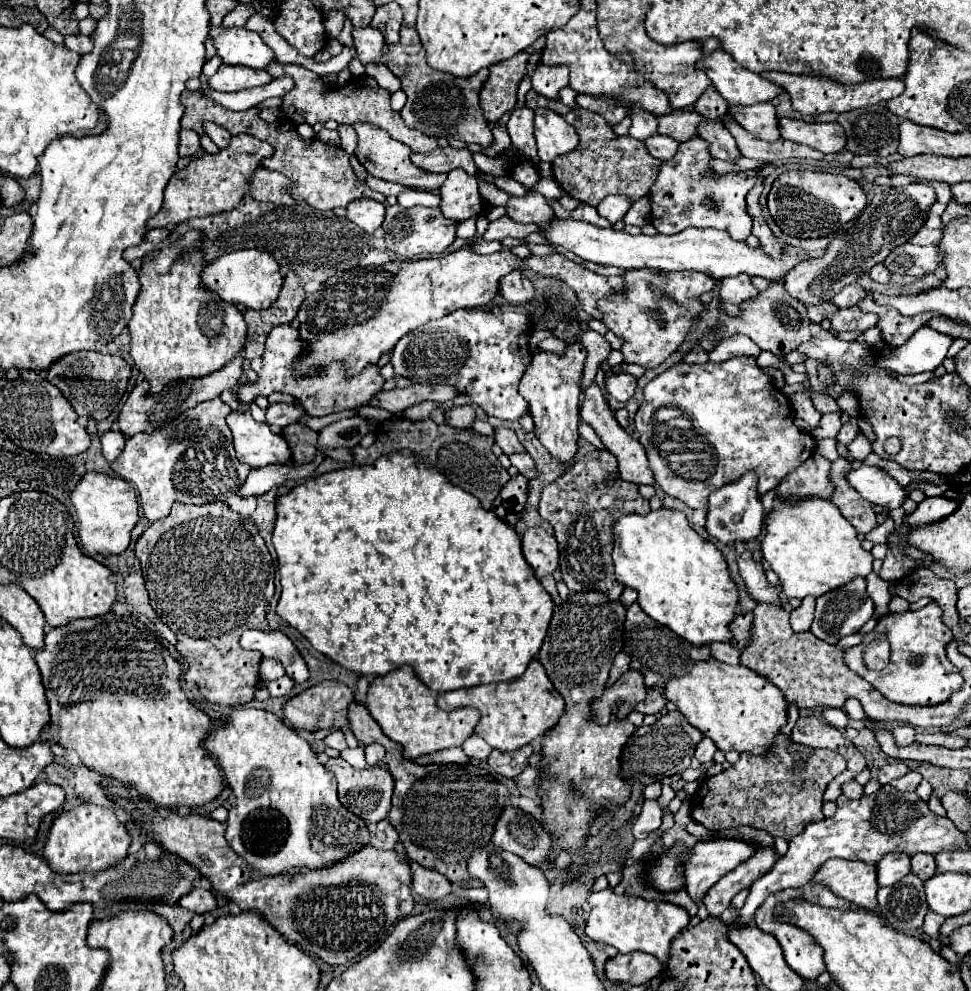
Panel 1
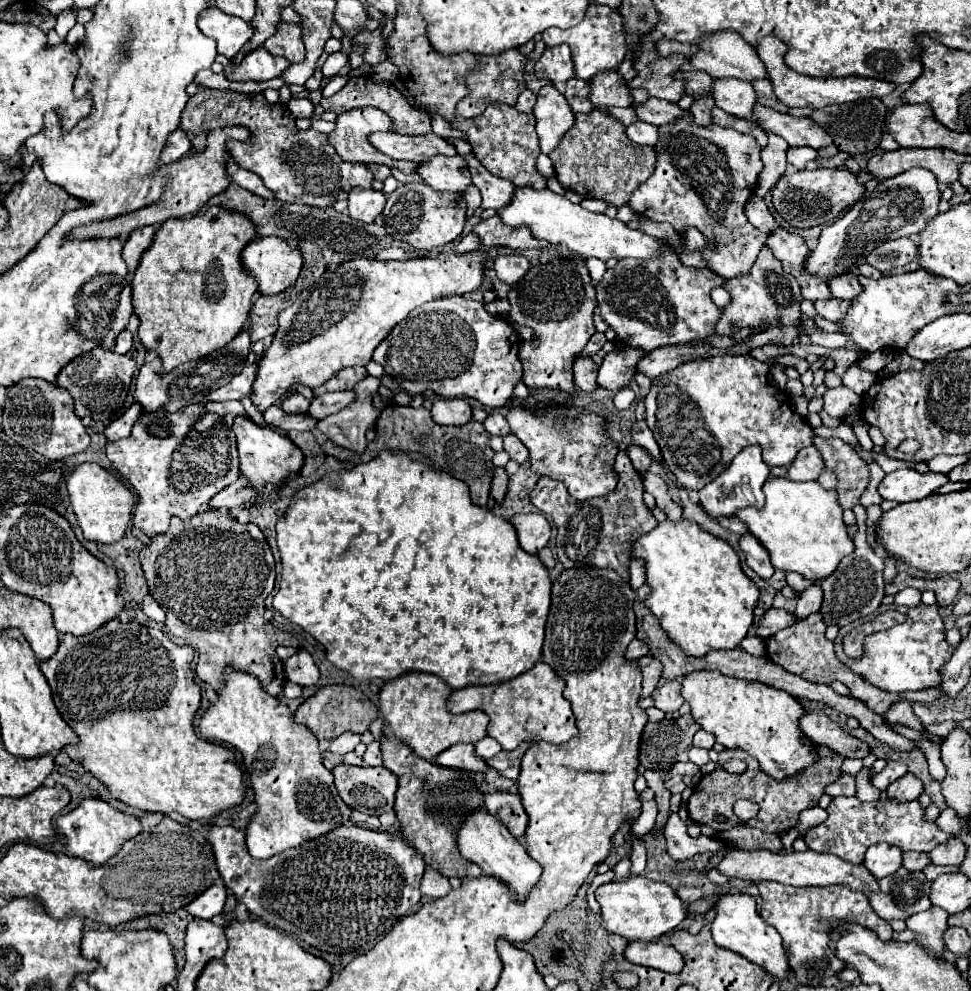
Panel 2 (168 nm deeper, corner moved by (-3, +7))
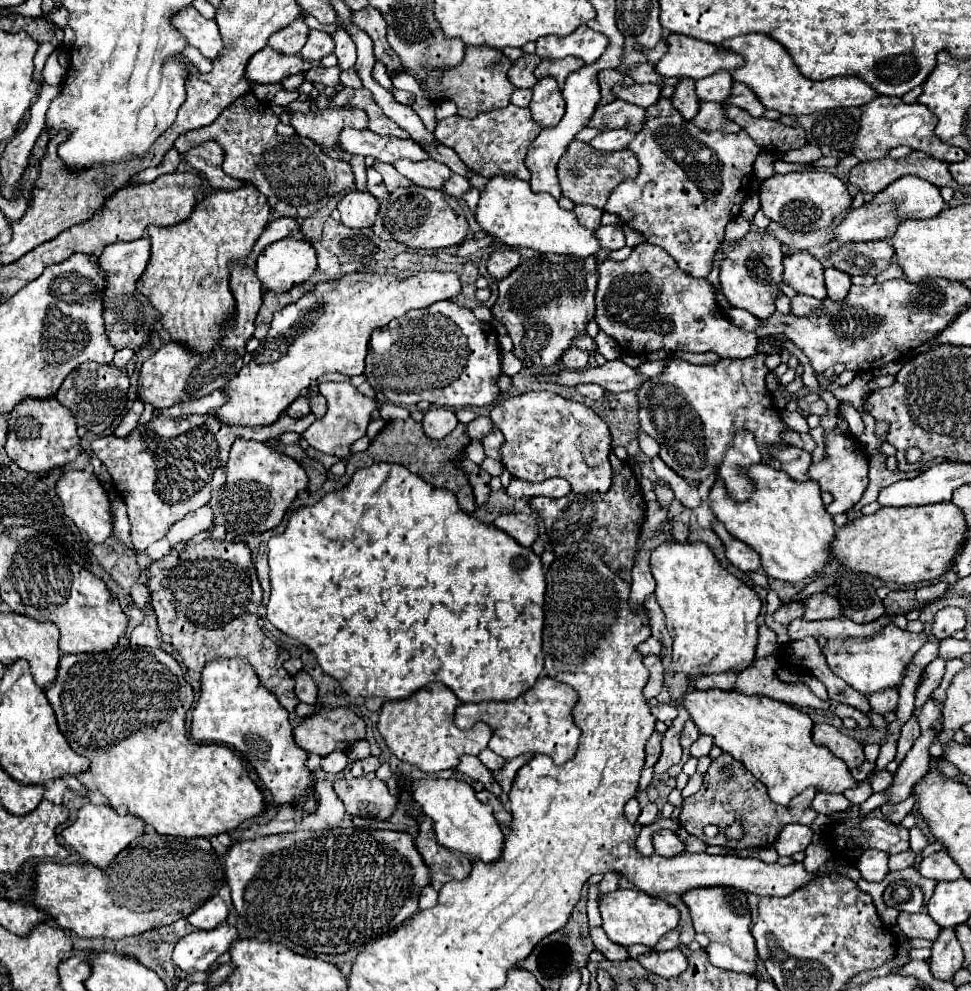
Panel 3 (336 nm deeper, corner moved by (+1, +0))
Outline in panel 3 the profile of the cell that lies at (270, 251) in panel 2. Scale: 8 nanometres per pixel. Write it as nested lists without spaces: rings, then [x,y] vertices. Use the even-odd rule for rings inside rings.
[[[282,238],[278,242],[272,242],[262,250],[262,254],[256,260],[256,276],[262,282],[264,290],[272,292],[288,292],[292,286],[306,282],[316,270],[316,252],[314,248],[304,240],[288,240]]]

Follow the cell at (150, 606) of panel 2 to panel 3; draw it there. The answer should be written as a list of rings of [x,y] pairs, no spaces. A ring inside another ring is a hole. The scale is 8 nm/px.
[[[138,582],[138,584],[130,590],[130,596],[132,596],[132,600],[134,600],[134,604],[136,604],[138,608],[146,608],[146,606],[150,606],[150,592],[148,592],[146,584]]]

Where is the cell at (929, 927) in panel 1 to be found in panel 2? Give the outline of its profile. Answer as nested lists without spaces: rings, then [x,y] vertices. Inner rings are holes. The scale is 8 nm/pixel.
[[[930,907],[924,913],[916,913],[910,919],[906,919],[906,925],[910,931],[916,933],[916,943],[922,945],[922,949],[926,949],[928,953],[932,953],[932,957],[942,959],[944,953],[944,943],[942,943],[942,933],[948,929],[948,913],[938,909],[938,907]]]

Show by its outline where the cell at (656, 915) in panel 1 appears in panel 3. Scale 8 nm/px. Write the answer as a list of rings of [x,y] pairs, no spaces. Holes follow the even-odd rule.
[[[622,888],[602,896],[600,916],[602,916],[602,928],[614,944],[620,944],[620,946],[646,944],[650,948],[654,948],[666,932],[676,928],[680,920],[680,912],[676,910],[676,906],[668,904],[666,900],[644,894],[642,890],[622,890]]]

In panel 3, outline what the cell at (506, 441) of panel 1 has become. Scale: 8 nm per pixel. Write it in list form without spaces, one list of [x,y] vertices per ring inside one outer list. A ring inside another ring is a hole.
[[[476,418],[468,424],[468,434],[472,440],[482,440],[492,430],[494,430],[494,422],[490,418]]]

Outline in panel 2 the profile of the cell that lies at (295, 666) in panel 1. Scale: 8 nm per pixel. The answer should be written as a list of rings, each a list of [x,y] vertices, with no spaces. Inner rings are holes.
[[[300,649],[296,655],[292,655],[284,663],[284,669],[286,669],[288,681],[292,681],[300,687],[310,687],[310,685],[316,685],[316,681],[318,681],[318,667],[314,665],[312,655],[304,649]]]

